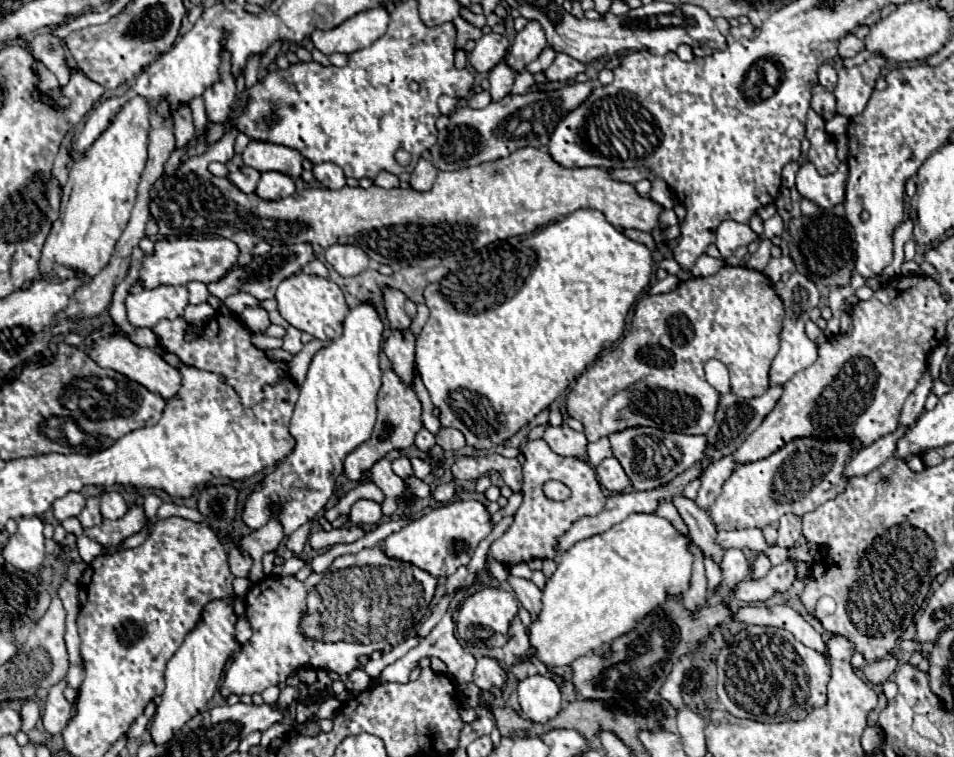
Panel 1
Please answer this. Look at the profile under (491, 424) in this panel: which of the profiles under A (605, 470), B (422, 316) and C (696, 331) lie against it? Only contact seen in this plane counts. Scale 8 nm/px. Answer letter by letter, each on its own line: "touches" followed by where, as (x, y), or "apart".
A: apart
B: touches (427, 319)
C: touches (610, 346)

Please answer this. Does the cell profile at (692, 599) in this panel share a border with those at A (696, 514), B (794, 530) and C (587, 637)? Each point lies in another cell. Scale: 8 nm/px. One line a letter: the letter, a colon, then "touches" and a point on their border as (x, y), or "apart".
A: touches (699, 549)
B: apart
C: touches (691, 570)

